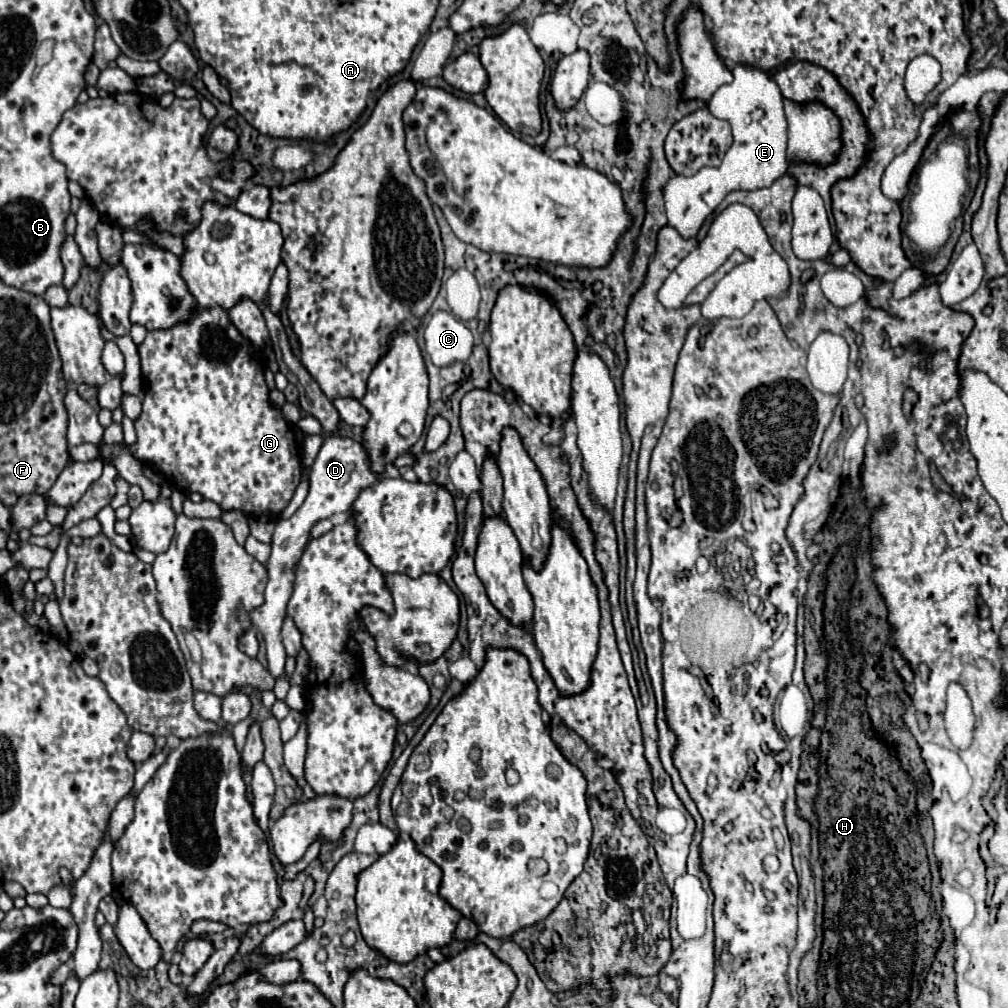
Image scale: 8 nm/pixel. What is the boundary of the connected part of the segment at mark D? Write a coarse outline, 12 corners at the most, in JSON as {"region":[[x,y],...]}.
{"region":[[331,435],[309,495],[273,533],[265,603],[249,613],[267,669],[285,679],[281,623],[317,521],[379,481],[365,447]]}

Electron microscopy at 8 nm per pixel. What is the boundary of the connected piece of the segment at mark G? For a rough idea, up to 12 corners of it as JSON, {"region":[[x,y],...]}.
{"region":[[227,311],[149,331],[131,453],[285,509],[301,445]]}

